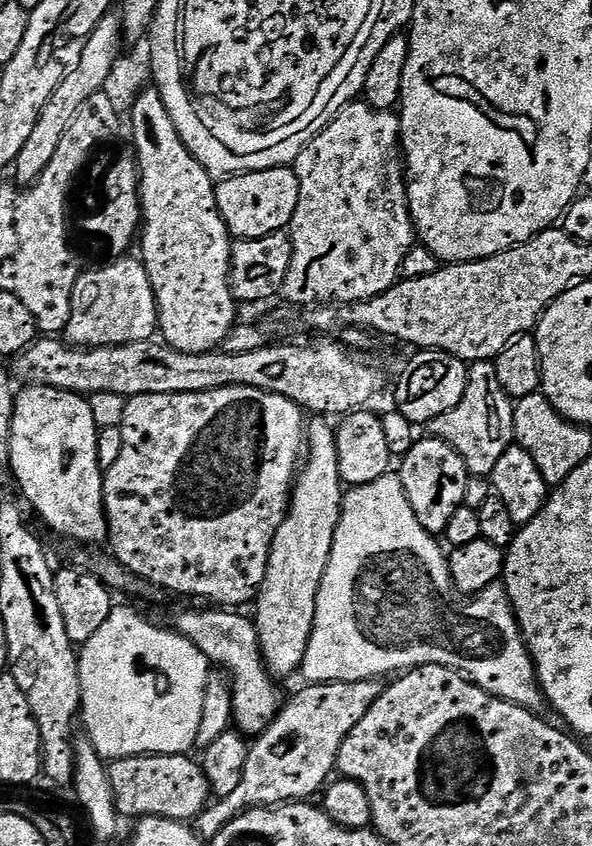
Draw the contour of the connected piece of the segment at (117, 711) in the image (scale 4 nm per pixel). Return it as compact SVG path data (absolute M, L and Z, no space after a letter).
M116 606L101 629L79 649L82 720L84 716L84 724L88 727L86 736L105 761L127 756L188 754L196 745L202 726L203 696L210 675L210 662L192 640L168 628L151 624L132 608Z

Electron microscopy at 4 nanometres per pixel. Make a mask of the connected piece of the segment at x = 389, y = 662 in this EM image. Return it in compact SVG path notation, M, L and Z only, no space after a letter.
M387 474L376 481L370 481L360 487L353 487L343 497L343 508L340 520L337 522L332 553L329 555L328 565L317 594L316 613L312 619L312 639L308 642L308 649L304 654L302 665L302 673L304 672L306 678L304 680L312 684L358 683L359 680L383 678L382 676L387 672L403 674L414 668L414 630L416 630L416 668L442 662L446 662L448 668L448 640L452 640L452 636L456 636L456 624L452 624L452 612L448 612L448 608L444 608L444 600L440 600L440 592L436 592L436 588L444 588L444 584L453 584L450 573L444 576L444 568L449 565L449 557L443 547L436 552L440 546L442 546L441 541L418 522L418 518L406 498L406 490L402 486L399 475Z

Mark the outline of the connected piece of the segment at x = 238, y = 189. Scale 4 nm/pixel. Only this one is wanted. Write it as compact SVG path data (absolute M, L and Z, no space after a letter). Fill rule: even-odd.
M269 166L257 172L228 174L216 184L216 201L220 217L226 222L229 233L241 240L262 238L266 234L283 232L292 223L298 206L300 183L291 167Z

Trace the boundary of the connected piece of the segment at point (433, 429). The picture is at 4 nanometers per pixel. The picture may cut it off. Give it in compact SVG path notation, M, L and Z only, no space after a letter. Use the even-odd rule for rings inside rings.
M478 360L469 367L468 385L466 394L462 394L462 402L458 402L454 410L438 414L438 418L434 418L426 425L426 432L429 437L449 444L464 459L464 465L473 477L491 477L494 466L498 466L498 458L502 458L502 454L506 454L506 450L514 444L514 404L508 393L498 384L498 374L493 361Z

